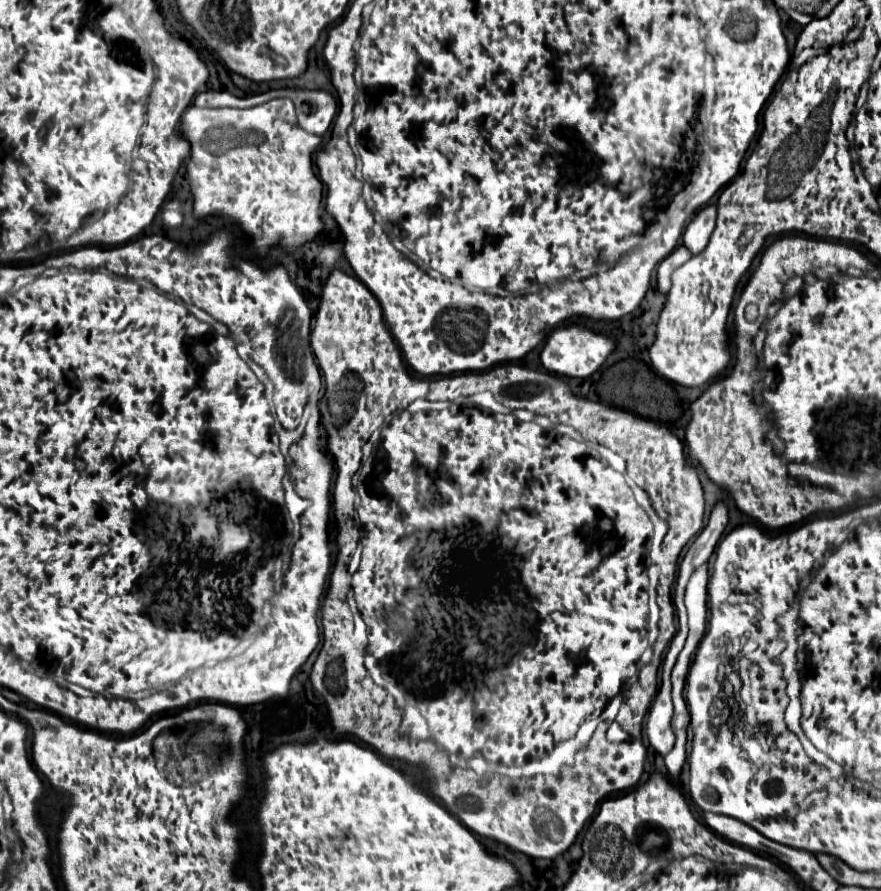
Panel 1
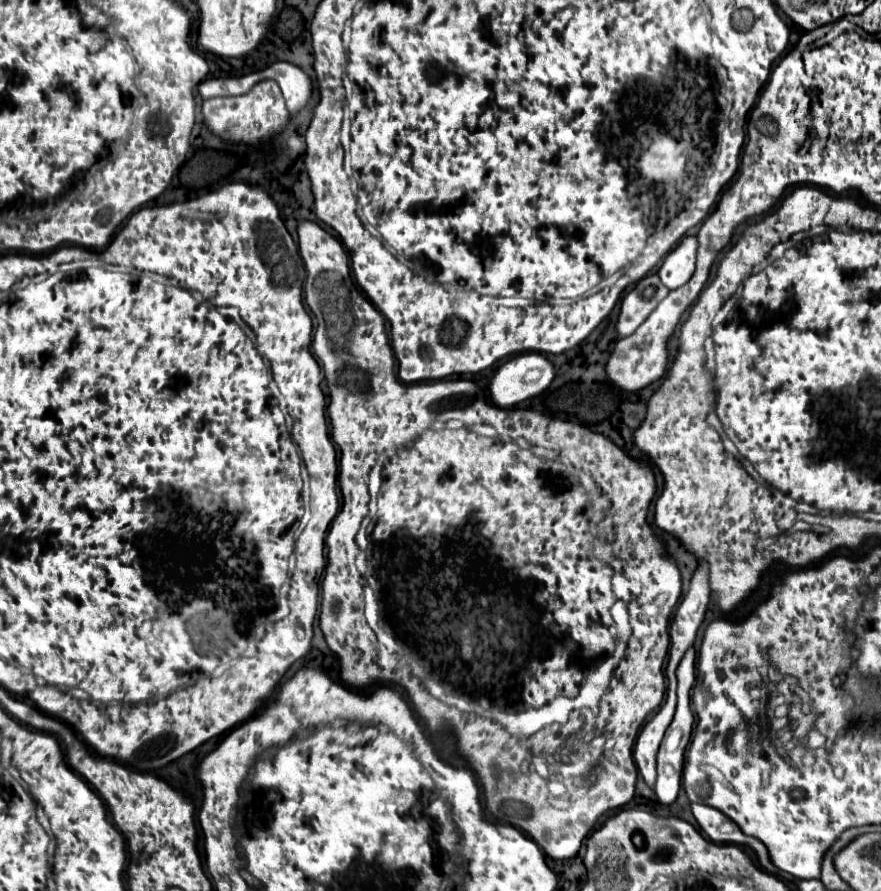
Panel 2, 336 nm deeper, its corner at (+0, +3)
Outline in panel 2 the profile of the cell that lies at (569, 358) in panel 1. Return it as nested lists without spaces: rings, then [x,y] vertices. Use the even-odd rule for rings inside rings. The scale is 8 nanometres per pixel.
[[[524,353],[504,363],[490,383],[492,403],[514,407],[520,401],[540,395],[554,381],[554,363],[540,353]]]

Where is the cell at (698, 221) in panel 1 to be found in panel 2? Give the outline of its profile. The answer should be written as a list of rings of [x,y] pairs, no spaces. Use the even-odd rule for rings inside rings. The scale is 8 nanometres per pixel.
[[[684,237],[664,259],[658,275],[662,283],[672,291],[688,283],[696,269],[696,253],[698,253],[698,241],[696,237]]]

